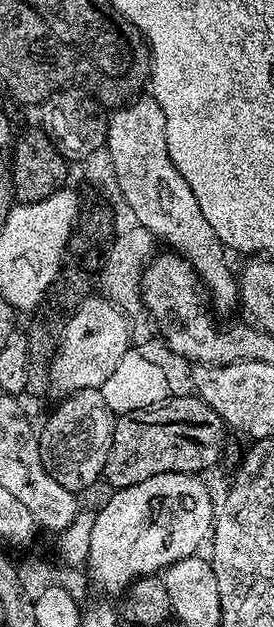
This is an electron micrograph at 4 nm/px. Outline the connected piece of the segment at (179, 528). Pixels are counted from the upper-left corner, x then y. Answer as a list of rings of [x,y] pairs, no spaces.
[[[160,473],[156,477],[148,477],[148,481],[140,481],[136,485],[119,487],[113,492],[114,496],[103,505],[94,515],[94,524],[92,525],[92,545],[88,545],[88,557],[86,558],[86,567],[88,568],[88,579],[91,584],[94,583],[106,595],[121,596],[127,587],[131,587],[137,579],[144,579],[153,576],[155,573],[165,572],[166,568],[171,567],[176,561],[184,557],[195,554],[199,550],[198,546],[202,542],[207,542],[211,534],[214,520],[216,518],[216,499],[210,496],[210,491],[201,483],[197,474],[185,475],[184,473]]]

